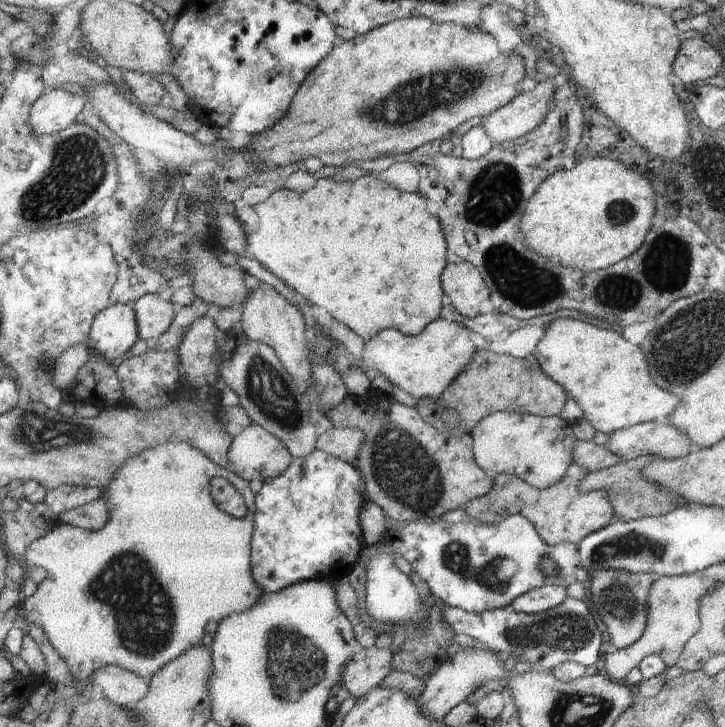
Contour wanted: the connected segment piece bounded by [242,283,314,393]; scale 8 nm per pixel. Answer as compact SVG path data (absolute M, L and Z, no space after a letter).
M262 283L259 289L253 290L248 298L248 304L244 307L244 320L242 321L244 332L258 342L264 342L272 346L278 356L288 368L290 374L298 380L305 381L306 393L314 386L314 368L311 359L310 345L306 338L306 318L302 311L282 296L275 286Z

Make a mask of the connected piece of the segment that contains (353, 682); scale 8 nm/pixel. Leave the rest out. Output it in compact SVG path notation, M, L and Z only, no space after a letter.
M364 648L346 665L343 682L351 696L366 696L395 671L394 652L390 648Z

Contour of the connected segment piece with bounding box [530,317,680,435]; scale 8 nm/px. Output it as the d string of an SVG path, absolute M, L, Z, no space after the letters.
M562 317L548 322L544 328L546 334L531 359L566 390L568 398L580 406L583 418L596 431L610 435L640 423L663 420L680 404L676 396L656 386L640 348L626 342L618 332Z

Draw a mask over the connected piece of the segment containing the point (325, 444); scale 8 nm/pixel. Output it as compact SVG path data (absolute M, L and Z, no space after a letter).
M333 427L321 435L318 449L358 467L359 455L366 444L366 438L368 438L368 434L364 430Z

